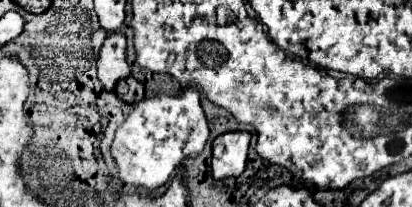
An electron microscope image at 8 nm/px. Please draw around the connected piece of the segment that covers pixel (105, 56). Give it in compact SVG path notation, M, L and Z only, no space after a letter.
M110 33L104 41L98 57L98 79L106 91L114 91L116 83L130 75L126 63L126 37L122 33Z

